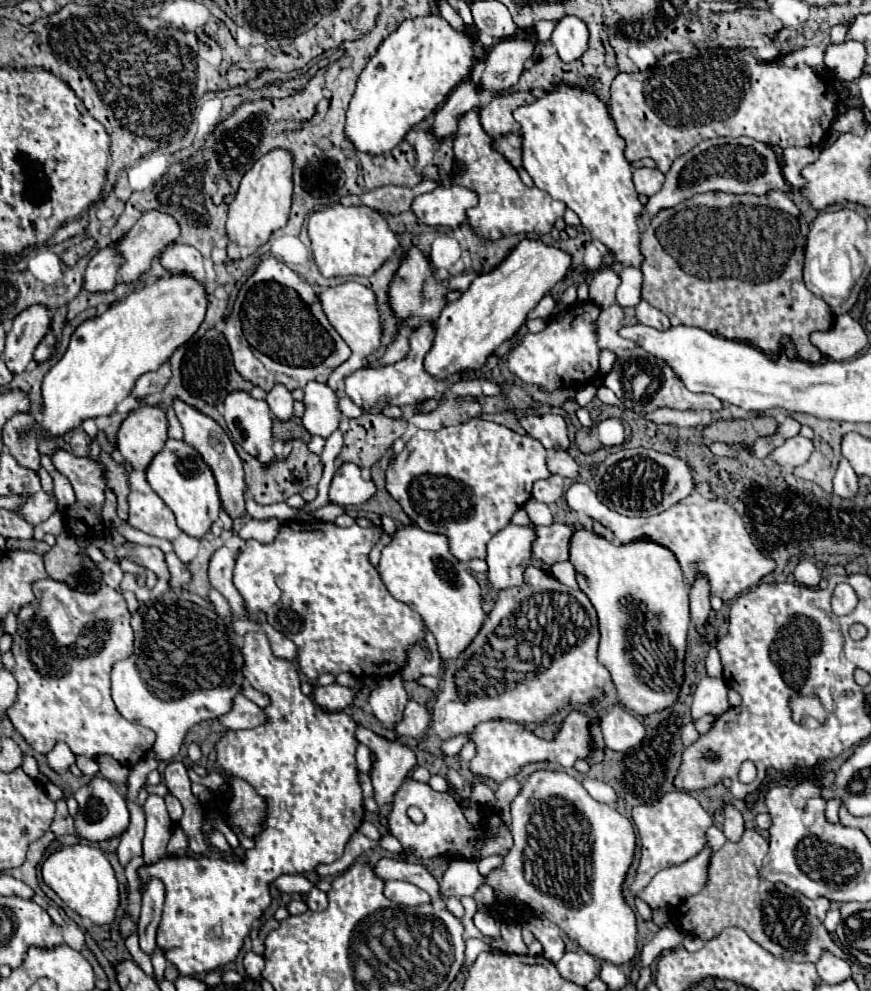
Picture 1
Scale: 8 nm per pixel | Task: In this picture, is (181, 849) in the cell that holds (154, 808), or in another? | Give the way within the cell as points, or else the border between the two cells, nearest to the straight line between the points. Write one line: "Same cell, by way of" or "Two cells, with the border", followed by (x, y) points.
Two cells, with the border (167, 856), (167, 844), (170, 842), (173, 830), (175, 829), (176, 825)

